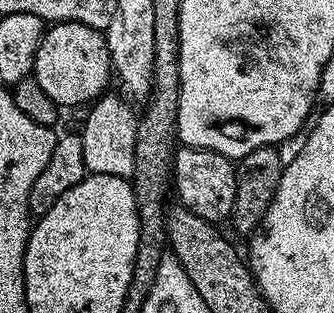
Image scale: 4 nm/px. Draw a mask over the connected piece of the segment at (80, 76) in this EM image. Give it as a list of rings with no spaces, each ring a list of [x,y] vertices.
[[[59,21],[51,24],[42,34],[42,42],[39,43],[36,51],[32,76],[59,107],[89,106],[107,92],[106,84],[110,79],[112,81],[105,32],[75,21]]]

